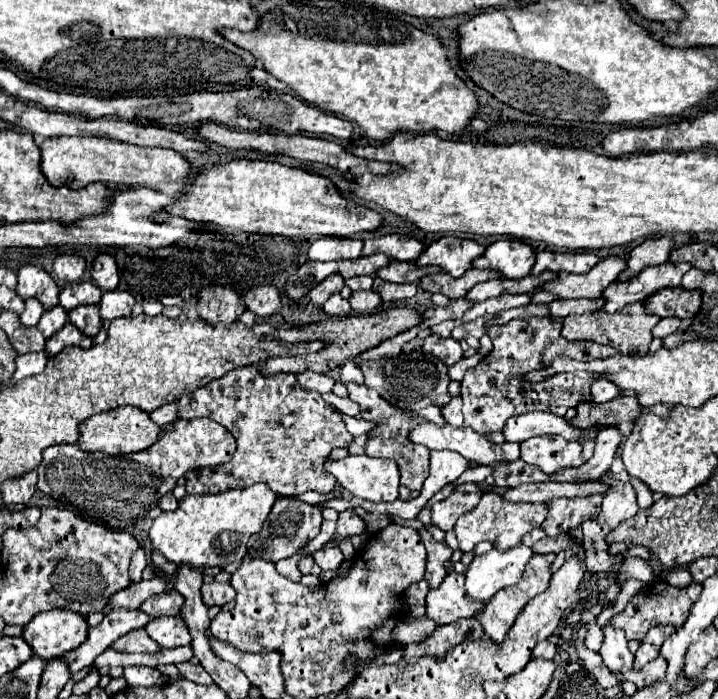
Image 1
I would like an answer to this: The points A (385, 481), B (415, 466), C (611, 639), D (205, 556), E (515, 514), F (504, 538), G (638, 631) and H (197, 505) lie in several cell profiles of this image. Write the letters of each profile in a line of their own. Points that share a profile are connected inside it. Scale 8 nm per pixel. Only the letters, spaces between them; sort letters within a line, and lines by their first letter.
A
B
C
D H
E F
G

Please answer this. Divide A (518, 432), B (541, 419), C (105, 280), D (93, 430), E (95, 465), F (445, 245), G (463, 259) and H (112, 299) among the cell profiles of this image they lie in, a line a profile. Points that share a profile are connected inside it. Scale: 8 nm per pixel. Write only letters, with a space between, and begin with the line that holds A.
A B
C
D
E
F G
H

